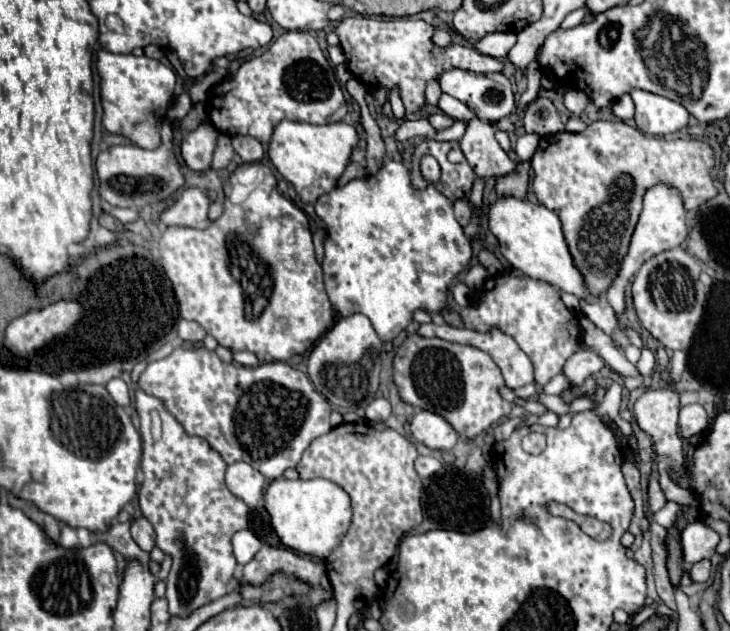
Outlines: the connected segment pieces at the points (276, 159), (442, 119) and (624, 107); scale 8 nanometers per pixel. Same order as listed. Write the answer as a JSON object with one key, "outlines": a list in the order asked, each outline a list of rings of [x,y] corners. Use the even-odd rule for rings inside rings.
{"outlines":[[[[282,120],[276,124],[268,142],[268,158],[276,166],[276,170],[296,188],[302,202],[316,202],[322,194],[334,190],[356,144],[358,132],[348,122],[318,126],[308,122]]],[[[430,114],[428,122],[434,126],[434,130],[446,130],[446,128],[450,128],[454,124],[454,120],[450,116],[446,116],[446,114]]],[[[624,94],[614,102],[612,114],[620,118],[620,120],[628,120],[630,118],[630,106],[632,106],[632,98],[628,94]]]]}

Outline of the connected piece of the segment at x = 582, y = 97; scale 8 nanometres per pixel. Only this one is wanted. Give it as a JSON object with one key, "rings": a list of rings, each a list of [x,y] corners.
{"rings":[[[568,90],[566,94],[564,94],[564,104],[566,104],[566,108],[572,112],[572,114],[580,114],[584,108],[586,108],[586,104],[588,104],[588,96],[586,96],[586,92],[582,92],[582,90]]]}

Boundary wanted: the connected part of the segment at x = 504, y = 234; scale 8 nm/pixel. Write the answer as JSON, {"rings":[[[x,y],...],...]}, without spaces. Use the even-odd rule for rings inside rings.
{"rings":[[[502,196],[488,206],[488,226],[500,244],[502,256],[510,262],[510,266],[522,270],[530,278],[544,280],[556,288],[562,288],[564,292],[572,292],[578,298],[596,302],[596,298],[586,292],[584,280],[572,264],[572,256],[562,236],[560,218],[552,210],[514,196]]]}

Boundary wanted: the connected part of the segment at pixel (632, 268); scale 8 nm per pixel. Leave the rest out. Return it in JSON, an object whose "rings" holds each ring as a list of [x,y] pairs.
{"rings":[[[654,184],[652,188],[648,188],[648,192],[644,194],[644,208],[640,214],[640,220],[636,224],[636,230],[632,234],[632,242],[630,242],[630,250],[622,262],[620,274],[614,280],[612,288],[606,292],[606,300],[608,304],[614,308],[616,316],[624,314],[624,286],[628,284],[628,280],[640,270],[640,266],[650,260],[652,256],[666,252],[670,248],[678,248],[684,244],[688,236],[688,226],[686,226],[686,208],[684,202],[680,200],[680,192],[676,188],[672,188],[672,184]]]}

